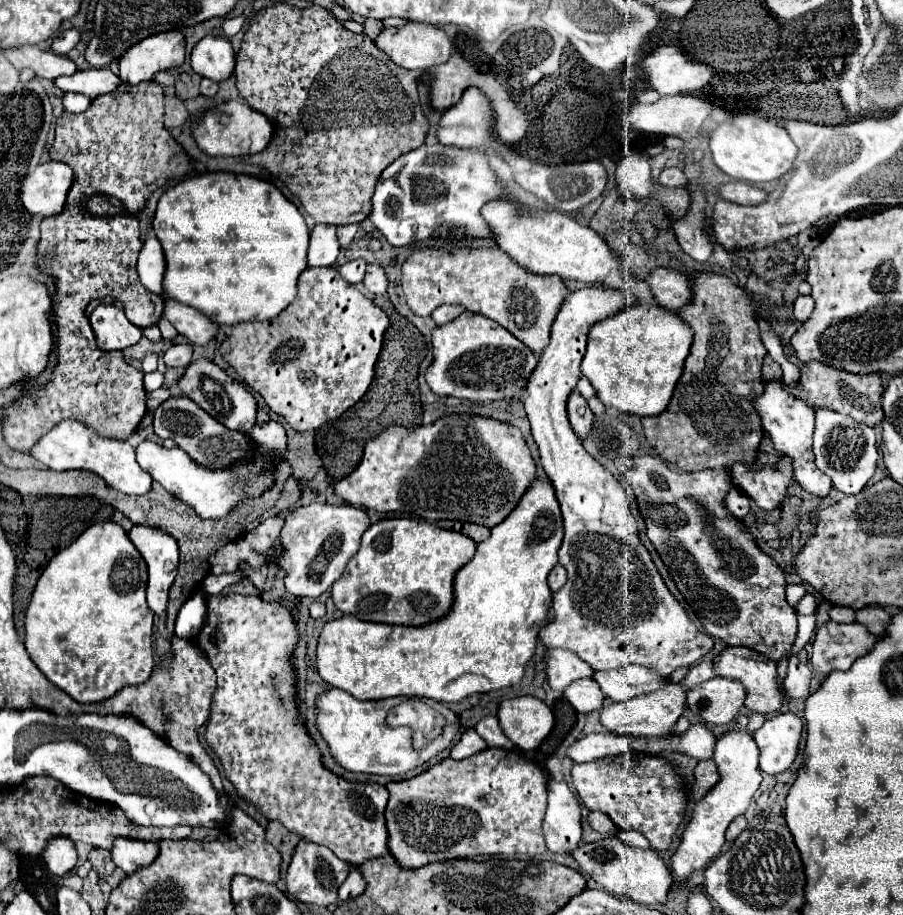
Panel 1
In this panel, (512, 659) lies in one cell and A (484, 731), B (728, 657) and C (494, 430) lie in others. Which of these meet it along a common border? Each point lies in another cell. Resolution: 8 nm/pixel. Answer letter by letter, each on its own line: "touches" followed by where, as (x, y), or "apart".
A: apart
B: apart
C: touches (516, 504)

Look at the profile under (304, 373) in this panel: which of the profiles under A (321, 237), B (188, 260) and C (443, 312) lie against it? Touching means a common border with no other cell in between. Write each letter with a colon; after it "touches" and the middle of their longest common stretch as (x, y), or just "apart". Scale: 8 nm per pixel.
A: touches (320, 266)
B: touches (280, 312)
C: apart

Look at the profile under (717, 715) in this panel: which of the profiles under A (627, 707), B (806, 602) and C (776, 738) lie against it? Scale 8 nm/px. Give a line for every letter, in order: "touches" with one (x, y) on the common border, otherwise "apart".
A: touches (686, 697)
B: apart
C: apart

